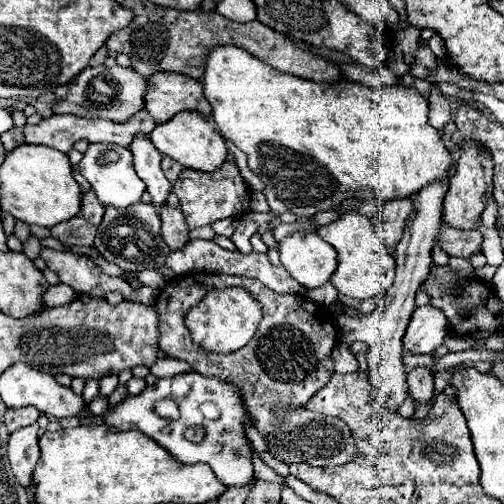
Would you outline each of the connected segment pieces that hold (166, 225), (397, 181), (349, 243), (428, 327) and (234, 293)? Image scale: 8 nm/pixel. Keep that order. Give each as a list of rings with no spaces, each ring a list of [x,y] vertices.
[[[165,204],[159,210],[161,216],[161,236],[171,250],[179,250],[189,242],[189,228],[185,224],[185,216],[181,210]]]
[[[235,46],[215,48],[207,58],[203,78],[205,98],[213,108],[213,120],[221,136],[247,154],[249,168],[265,182],[265,196],[273,216],[291,212],[299,218],[311,218],[315,212],[329,210],[345,198],[411,198],[423,186],[447,178],[447,172],[453,168],[453,158],[439,132],[427,124],[429,104],[413,88],[401,84],[369,88],[357,82],[319,84],[277,72]]]
[[[347,212],[337,222],[321,226],[317,234],[329,242],[337,252],[337,270],[331,276],[331,284],[345,296],[365,300],[379,292],[385,292],[395,278],[395,258],[387,252],[385,244],[377,238],[375,226],[367,216]]]
[[[421,306],[411,316],[407,332],[403,336],[405,352],[409,354],[433,354],[437,348],[435,342],[435,322],[433,306]]]
[[[227,288],[209,292],[185,318],[185,324],[195,340],[205,350],[211,352],[235,352],[243,348],[255,334],[257,324],[261,320],[261,308],[257,300],[249,296],[243,288]]]

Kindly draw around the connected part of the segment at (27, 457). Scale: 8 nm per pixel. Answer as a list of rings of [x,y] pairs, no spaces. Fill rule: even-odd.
[[[25,426],[17,432],[11,434],[9,438],[9,448],[7,448],[7,458],[11,464],[11,470],[19,484],[23,488],[31,488],[31,476],[33,468],[39,460],[39,426]]]

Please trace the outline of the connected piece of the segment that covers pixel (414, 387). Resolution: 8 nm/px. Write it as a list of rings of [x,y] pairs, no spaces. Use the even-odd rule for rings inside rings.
[[[417,368],[407,374],[407,384],[409,384],[409,396],[415,402],[415,408],[421,404],[427,404],[435,392],[433,386],[433,372],[427,368]]]

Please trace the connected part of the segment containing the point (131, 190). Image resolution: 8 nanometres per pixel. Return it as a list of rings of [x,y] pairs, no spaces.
[[[111,142],[89,144],[89,148],[83,154],[83,160],[79,162],[77,170],[87,178],[87,182],[97,192],[97,198],[101,200],[103,206],[127,208],[129,204],[137,202],[141,198],[141,194],[145,192],[145,184],[139,180],[135,168],[133,168],[131,150],[123,148],[119,144],[111,144]]]

